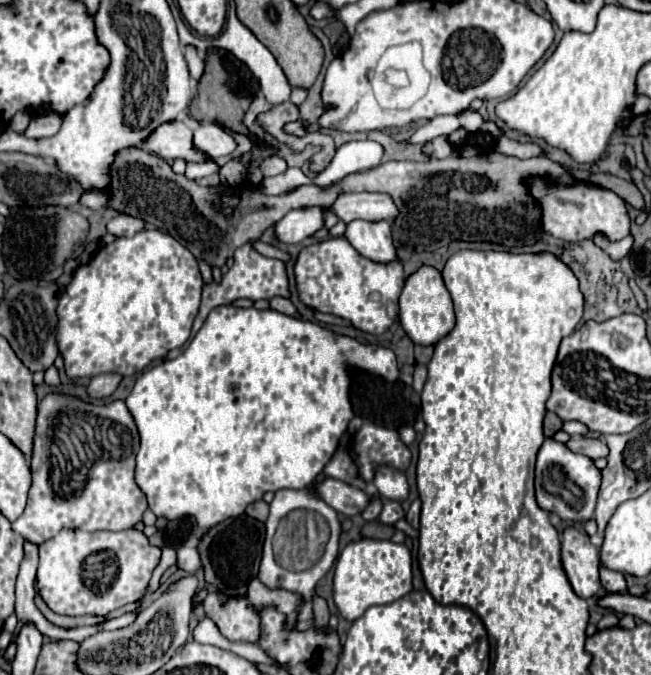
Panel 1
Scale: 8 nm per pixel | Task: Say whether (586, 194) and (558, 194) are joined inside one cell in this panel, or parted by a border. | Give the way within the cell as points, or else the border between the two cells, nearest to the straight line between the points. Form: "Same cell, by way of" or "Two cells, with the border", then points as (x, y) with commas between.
Same cell, by way of (583, 201)

